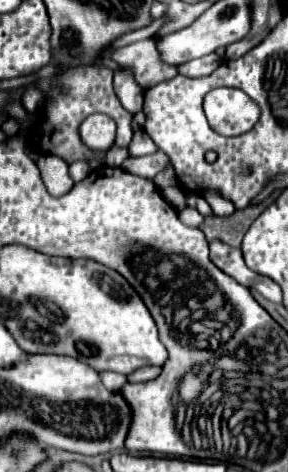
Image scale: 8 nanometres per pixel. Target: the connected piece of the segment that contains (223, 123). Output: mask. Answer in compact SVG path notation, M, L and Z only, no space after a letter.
M235 88L211 90L204 98L203 109L211 128L223 136L245 134L261 116L259 106L245 92Z

